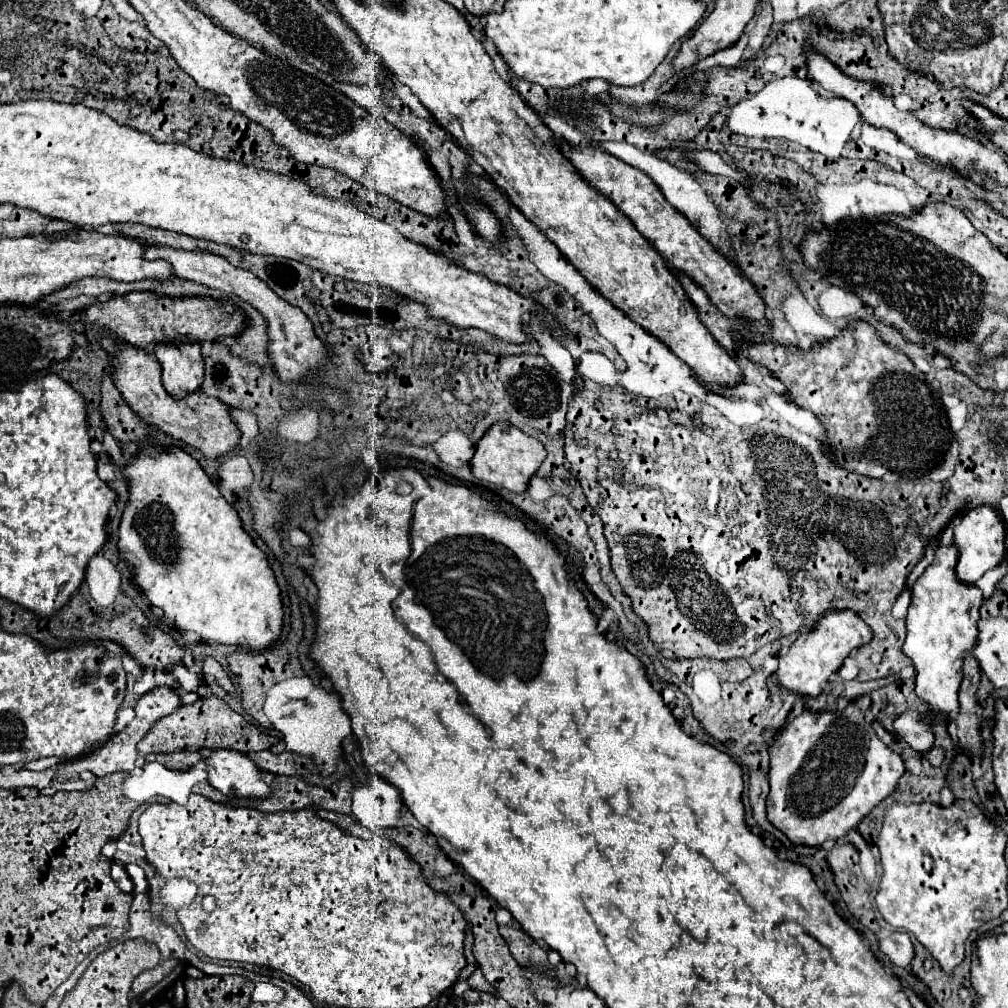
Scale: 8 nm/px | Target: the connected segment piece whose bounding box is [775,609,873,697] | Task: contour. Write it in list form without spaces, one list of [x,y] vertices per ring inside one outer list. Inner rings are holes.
[[[833,611],[827,613],[819,627],[815,627],[807,635],[799,635],[799,639],[789,647],[785,655],[779,657],[779,667],[775,671],[775,677],[779,685],[787,691],[793,691],[797,695],[807,697],[819,697],[823,691],[823,685],[827,679],[837,673],[843,659],[857,647],[869,643],[873,637],[871,629],[865,625],[865,621],[857,621],[857,615],[853,611]]]

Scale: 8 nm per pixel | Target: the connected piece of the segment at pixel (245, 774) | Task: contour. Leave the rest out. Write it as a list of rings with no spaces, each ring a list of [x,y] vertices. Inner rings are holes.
[[[213,751],[205,757],[209,783],[229,797],[267,799],[271,785],[263,781],[261,769],[239,751]]]

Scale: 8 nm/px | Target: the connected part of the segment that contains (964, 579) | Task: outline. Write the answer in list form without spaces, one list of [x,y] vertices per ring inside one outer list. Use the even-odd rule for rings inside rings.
[[[989,505],[971,507],[959,525],[953,529],[953,545],[959,551],[957,559],[957,577],[963,585],[975,585],[989,569],[997,567],[1005,555],[1005,525],[1001,515]]]

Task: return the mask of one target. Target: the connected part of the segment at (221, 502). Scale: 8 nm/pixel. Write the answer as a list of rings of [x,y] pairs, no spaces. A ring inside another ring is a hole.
[[[173,447],[169,451],[163,449],[143,449],[139,457],[135,457],[125,469],[123,475],[129,481],[129,505],[125,507],[123,515],[121,515],[121,527],[119,527],[119,555],[121,559],[125,559],[133,571],[135,571],[135,581],[141,587],[141,591],[145,593],[145,597],[155,605],[161,607],[165,611],[165,621],[169,621],[171,625],[175,625],[177,629],[183,631],[195,631],[201,635],[201,639],[205,643],[223,643],[223,645],[237,645],[241,649],[249,649],[249,651],[261,651],[269,645],[273,645],[281,633],[283,633],[283,599],[281,599],[281,591],[279,585],[275,581],[275,573],[269,565],[267,555],[255,545],[255,541],[251,539],[251,535],[243,529],[243,523],[237,515],[237,511],[223,499],[223,495],[219,493],[217,485],[207,477],[207,473],[203,471],[203,467],[197,463],[197,459],[193,459],[191,455],[187,455],[185,451]]]

